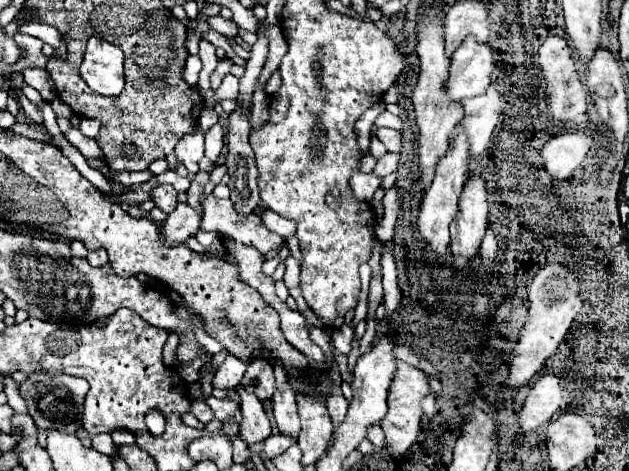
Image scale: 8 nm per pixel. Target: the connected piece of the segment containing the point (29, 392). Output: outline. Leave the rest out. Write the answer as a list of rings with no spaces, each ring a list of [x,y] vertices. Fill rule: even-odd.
[[[35,373],[29,375],[25,383],[21,383],[19,393],[27,401],[29,415],[33,417],[39,429],[55,429],[61,433],[77,433],[81,429],[83,417],[83,401],[89,391],[89,383],[79,377],[69,375],[51,375],[51,373]]]

